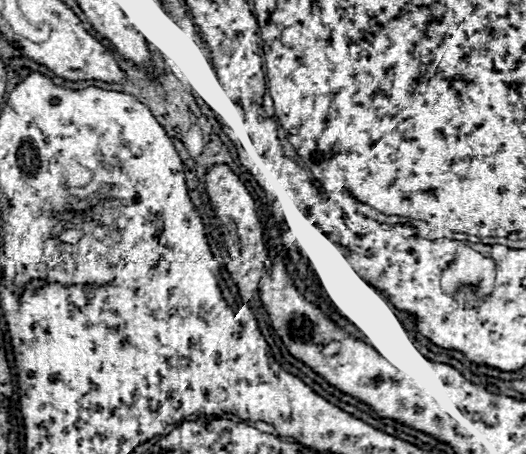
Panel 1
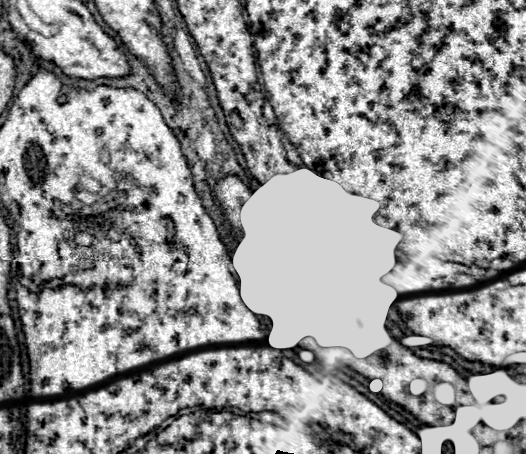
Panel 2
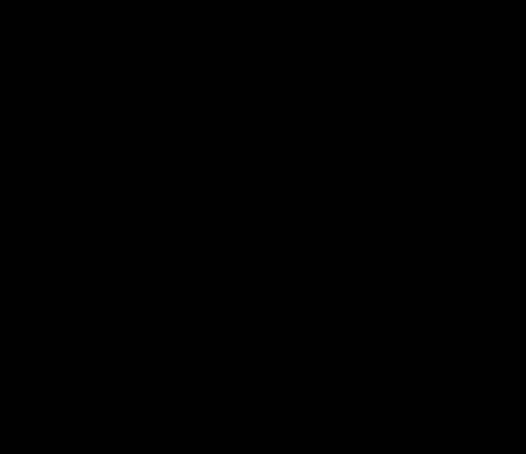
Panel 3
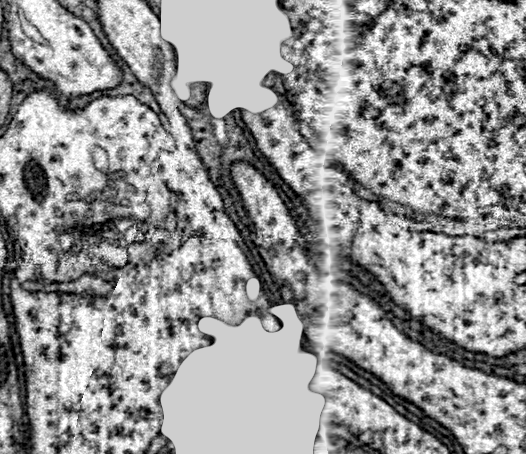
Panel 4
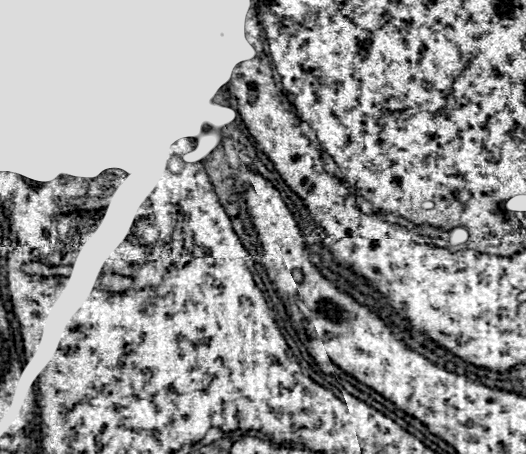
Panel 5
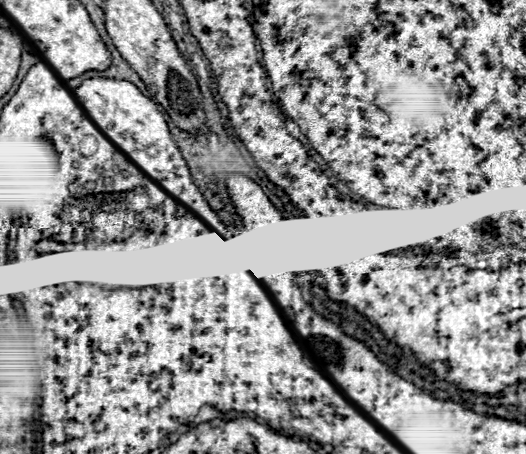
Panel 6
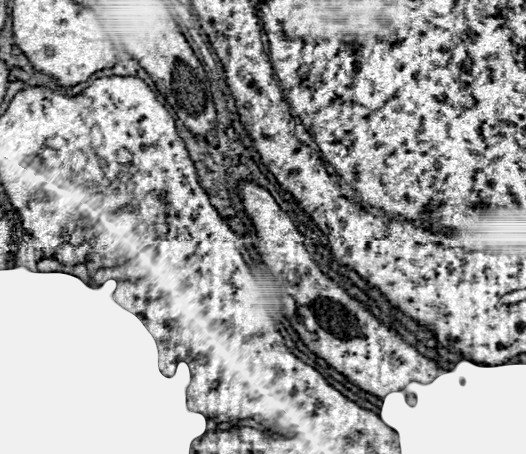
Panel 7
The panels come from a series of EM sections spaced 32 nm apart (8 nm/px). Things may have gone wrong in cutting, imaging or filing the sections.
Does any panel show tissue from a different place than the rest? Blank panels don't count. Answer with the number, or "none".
none

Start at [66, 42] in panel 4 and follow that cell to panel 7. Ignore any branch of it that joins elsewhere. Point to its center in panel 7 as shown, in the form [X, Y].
[67, 42]

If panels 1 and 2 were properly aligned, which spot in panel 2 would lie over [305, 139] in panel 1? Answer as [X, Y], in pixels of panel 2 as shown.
[307, 148]

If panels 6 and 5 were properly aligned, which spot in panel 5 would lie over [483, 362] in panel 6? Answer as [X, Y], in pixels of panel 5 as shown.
[495, 339]

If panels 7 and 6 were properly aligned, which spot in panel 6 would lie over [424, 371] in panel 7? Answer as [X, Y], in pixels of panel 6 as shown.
[421, 400]

